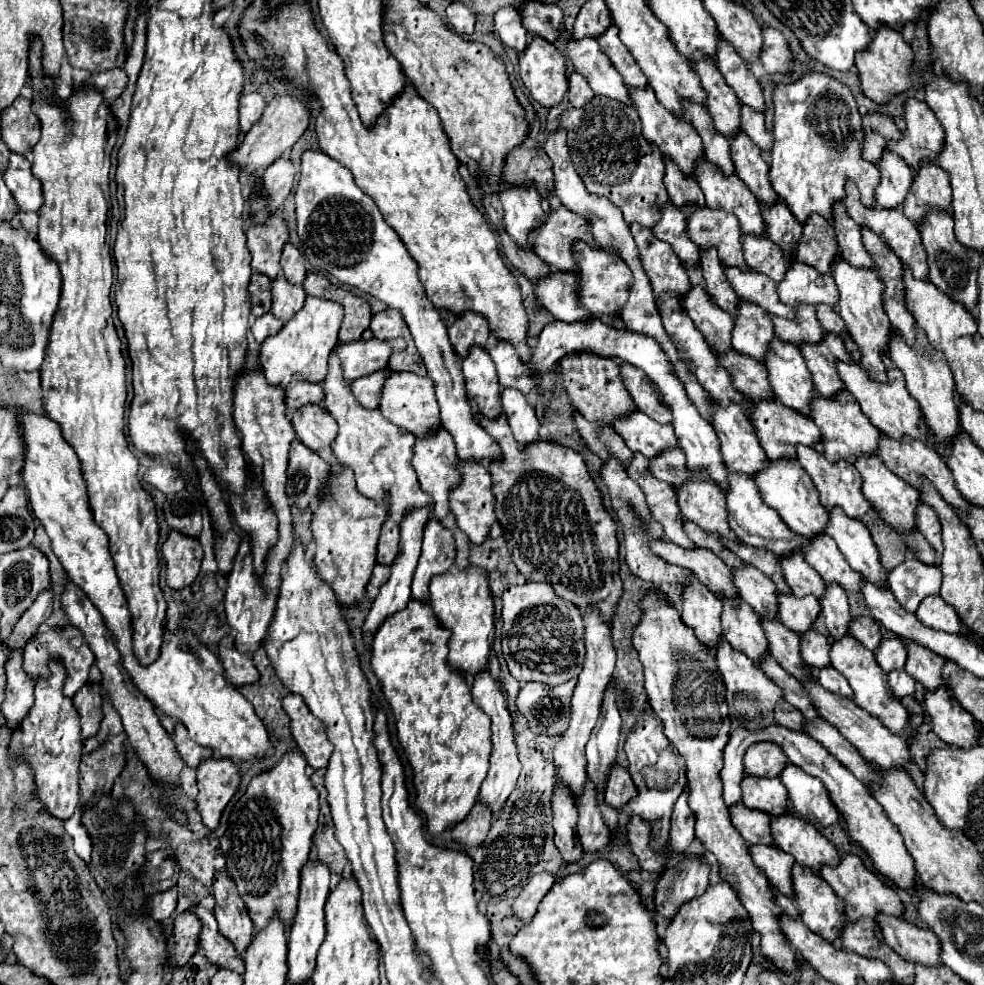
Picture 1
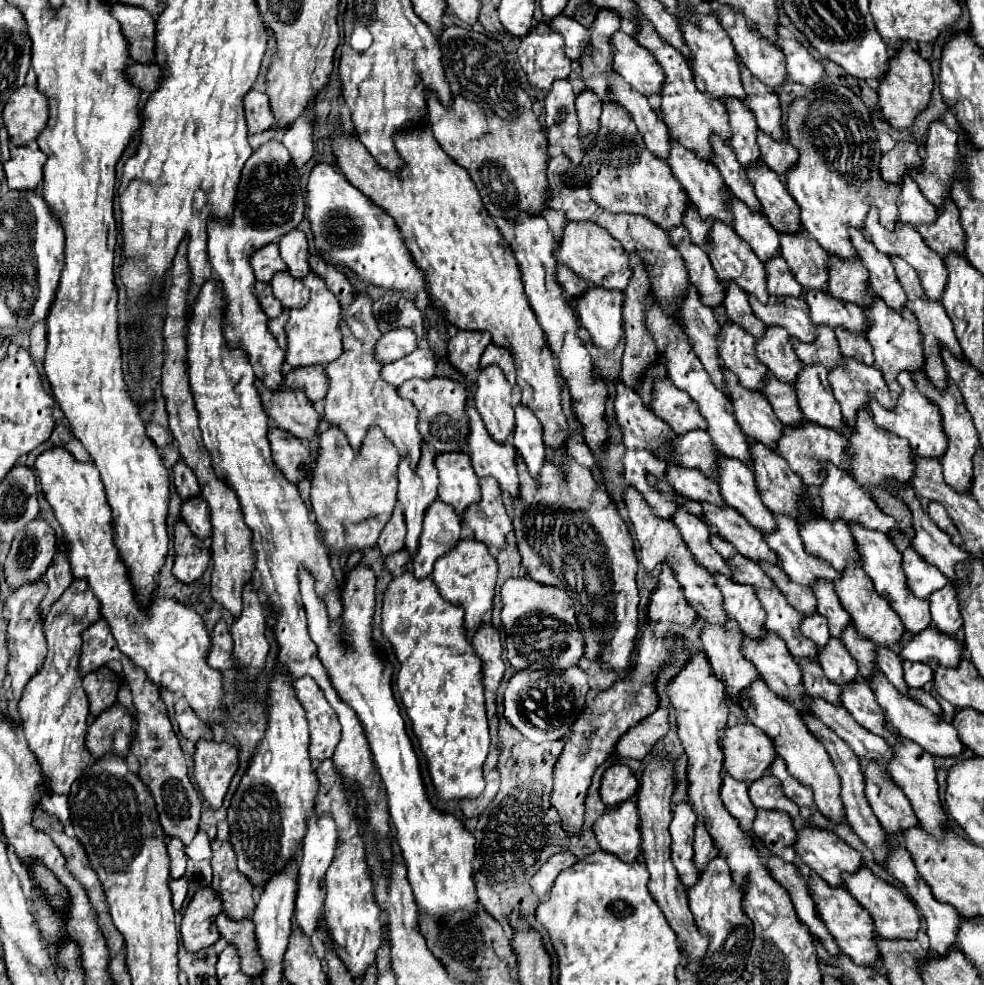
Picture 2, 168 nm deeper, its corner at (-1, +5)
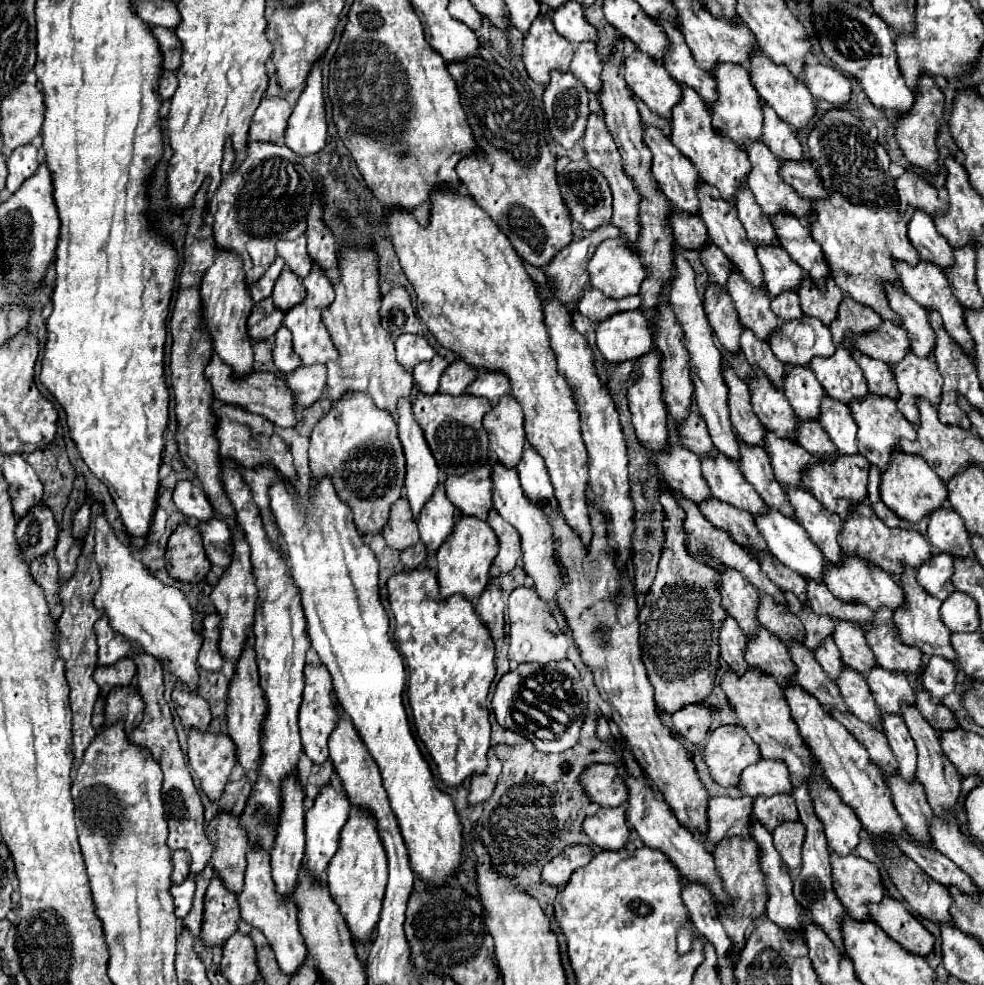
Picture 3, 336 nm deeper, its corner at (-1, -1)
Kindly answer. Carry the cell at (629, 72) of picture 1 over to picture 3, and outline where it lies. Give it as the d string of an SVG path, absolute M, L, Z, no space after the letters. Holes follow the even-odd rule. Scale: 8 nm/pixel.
M639 49L623 61L623 77L633 95L661 117L669 117L673 105L681 99L679 83L659 61Z

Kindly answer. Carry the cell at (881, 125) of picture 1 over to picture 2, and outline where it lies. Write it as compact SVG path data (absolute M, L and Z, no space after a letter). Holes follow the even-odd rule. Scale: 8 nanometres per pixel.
M897 141L891 153L885 153L881 159L881 175L887 183L901 183L911 169L921 167L921 157L917 153L917 145L909 141Z

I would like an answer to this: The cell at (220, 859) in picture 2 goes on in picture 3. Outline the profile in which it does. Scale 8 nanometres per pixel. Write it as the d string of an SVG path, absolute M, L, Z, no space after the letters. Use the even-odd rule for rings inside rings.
M221 811L207 825L207 837L215 847L211 855L213 869L221 877L225 889L239 895L245 883L245 853L249 847L245 843L245 831L239 827L237 817Z

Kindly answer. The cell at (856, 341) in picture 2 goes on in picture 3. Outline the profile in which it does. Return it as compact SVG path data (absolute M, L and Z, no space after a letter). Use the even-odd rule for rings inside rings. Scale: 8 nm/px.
M851 351L851 355L857 361L857 365L861 367L863 377L867 379L869 391L873 391L875 395L889 395L897 399L897 387L893 387L893 375L889 375L887 363L881 363L861 351Z

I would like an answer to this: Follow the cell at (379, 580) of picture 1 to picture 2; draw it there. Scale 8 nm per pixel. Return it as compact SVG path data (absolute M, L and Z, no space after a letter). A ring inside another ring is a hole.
M401 549L399 553L393 553L393 555L387 555L385 557L385 567L393 573L393 577L395 575L399 575L407 565L409 565L409 561L411 561L411 557L409 557L409 553L405 551L405 549Z

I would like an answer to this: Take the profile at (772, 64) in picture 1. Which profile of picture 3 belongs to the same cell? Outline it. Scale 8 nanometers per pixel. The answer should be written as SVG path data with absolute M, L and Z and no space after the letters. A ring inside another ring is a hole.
M809 65L803 67L805 85L809 87L811 95L815 99L829 101L835 107L845 107L851 99L851 83L849 77L845 77L839 69L827 67L827 65Z

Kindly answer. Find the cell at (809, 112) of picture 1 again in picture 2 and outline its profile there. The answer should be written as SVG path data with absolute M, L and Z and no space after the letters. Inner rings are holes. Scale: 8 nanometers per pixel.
M827 85L811 91L809 101L797 99L789 107L787 135L791 145L799 149L799 163L791 167L787 173L787 189L791 197L797 201L797 205L801 207L801 223L807 235L813 237L829 255L841 259L849 259L849 257L857 259L857 251L851 247L849 227L863 229L871 205L879 209L881 225L885 225L887 229L895 229L899 187L887 185L881 177L881 167L879 167L881 149L879 149L877 135L871 129L871 113L851 89L841 85Z

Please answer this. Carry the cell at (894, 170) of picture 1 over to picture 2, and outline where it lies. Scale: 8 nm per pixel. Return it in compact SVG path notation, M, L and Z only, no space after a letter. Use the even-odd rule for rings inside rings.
M905 177L901 183L901 193L897 199L899 211L901 211L901 223L911 227L921 227L937 221L937 209L923 197L921 189L917 189L917 183L911 177Z

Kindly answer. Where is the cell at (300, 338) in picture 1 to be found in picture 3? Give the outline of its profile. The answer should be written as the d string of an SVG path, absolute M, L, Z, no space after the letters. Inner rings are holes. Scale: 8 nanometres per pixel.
M313 265L309 277L303 279L303 285L307 289L307 297L303 299L303 303L295 305L293 309L289 309L285 313L285 319L283 319L283 325L293 333L293 349L295 353L301 357L301 363L303 365L315 365L317 361L331 361L331 359L337 359L339 357L339 351L335 349L333 341L331 341L331 335L323 323L323 311L333 303L335 299L335 293L333 293L333 285L325 279L325 275L321 275L321 267Z

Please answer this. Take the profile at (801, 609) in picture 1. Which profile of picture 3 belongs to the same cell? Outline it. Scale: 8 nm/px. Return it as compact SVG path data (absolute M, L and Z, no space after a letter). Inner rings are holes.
M825 637L819 647L815 649L815 659L819 661L819 665L829 673L831 679L837 679L837 671L841 671L843 663L841 663L841 655L837 651L835 641L829 637Z

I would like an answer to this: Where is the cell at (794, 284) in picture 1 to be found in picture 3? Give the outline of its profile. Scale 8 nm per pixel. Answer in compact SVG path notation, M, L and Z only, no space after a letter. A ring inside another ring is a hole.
M885 319L877 329L859 335L845 331L845 341L853 343L861 353L885 363L895 363L897 359L901 359L905 349L909 349L905 329L889 319Z

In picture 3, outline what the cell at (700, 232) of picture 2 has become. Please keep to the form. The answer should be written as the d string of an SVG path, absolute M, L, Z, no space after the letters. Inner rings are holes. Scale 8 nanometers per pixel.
M707 243L699 249L699 255L701 255L701 263L709 273L709 281L717 285L725 285L725 279L729 277L729 271L733 271L733 265L721 253L721 249L715 243Z

